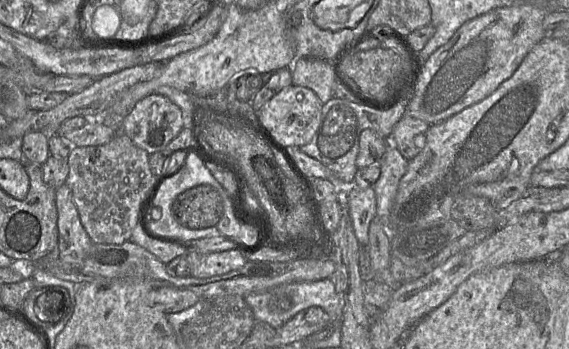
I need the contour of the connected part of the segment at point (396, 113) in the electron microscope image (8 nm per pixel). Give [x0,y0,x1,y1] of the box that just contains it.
[300,96,409,188]

